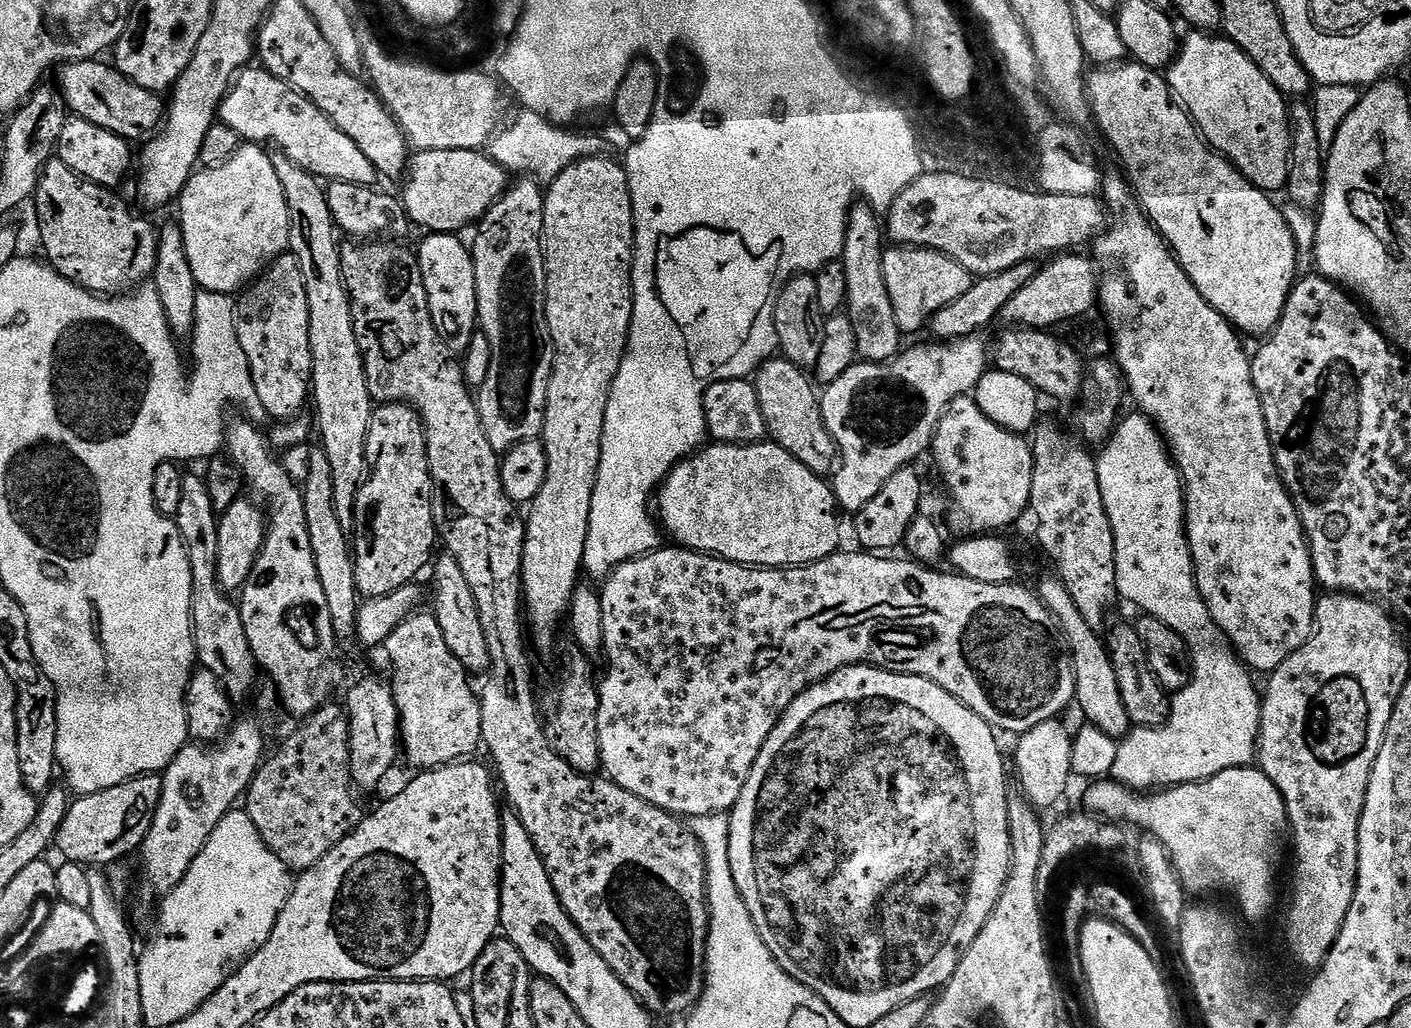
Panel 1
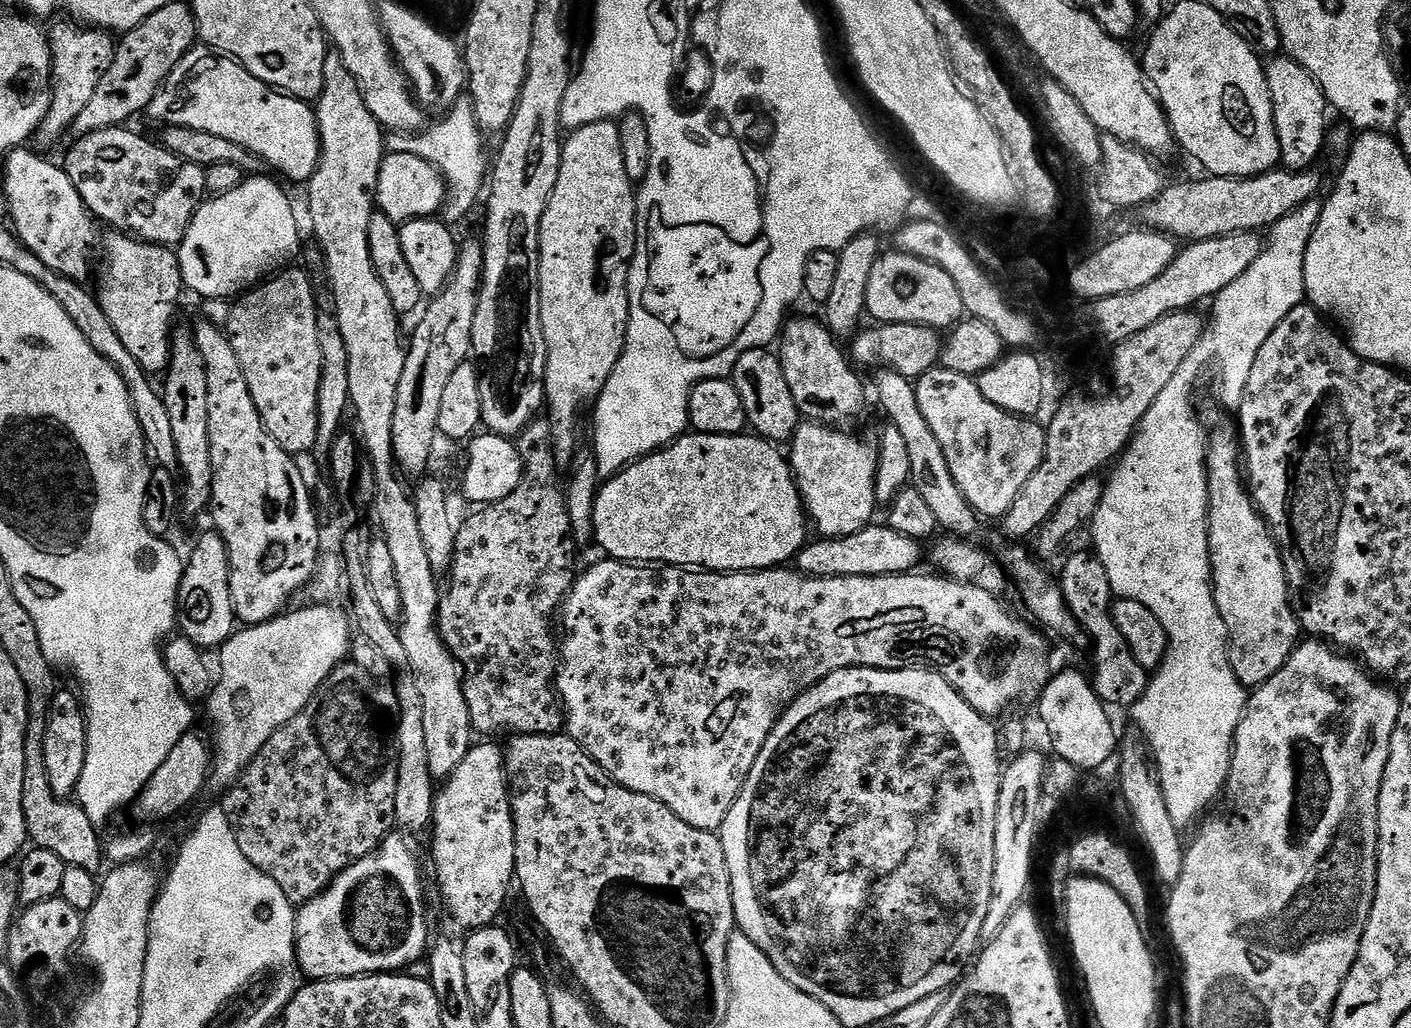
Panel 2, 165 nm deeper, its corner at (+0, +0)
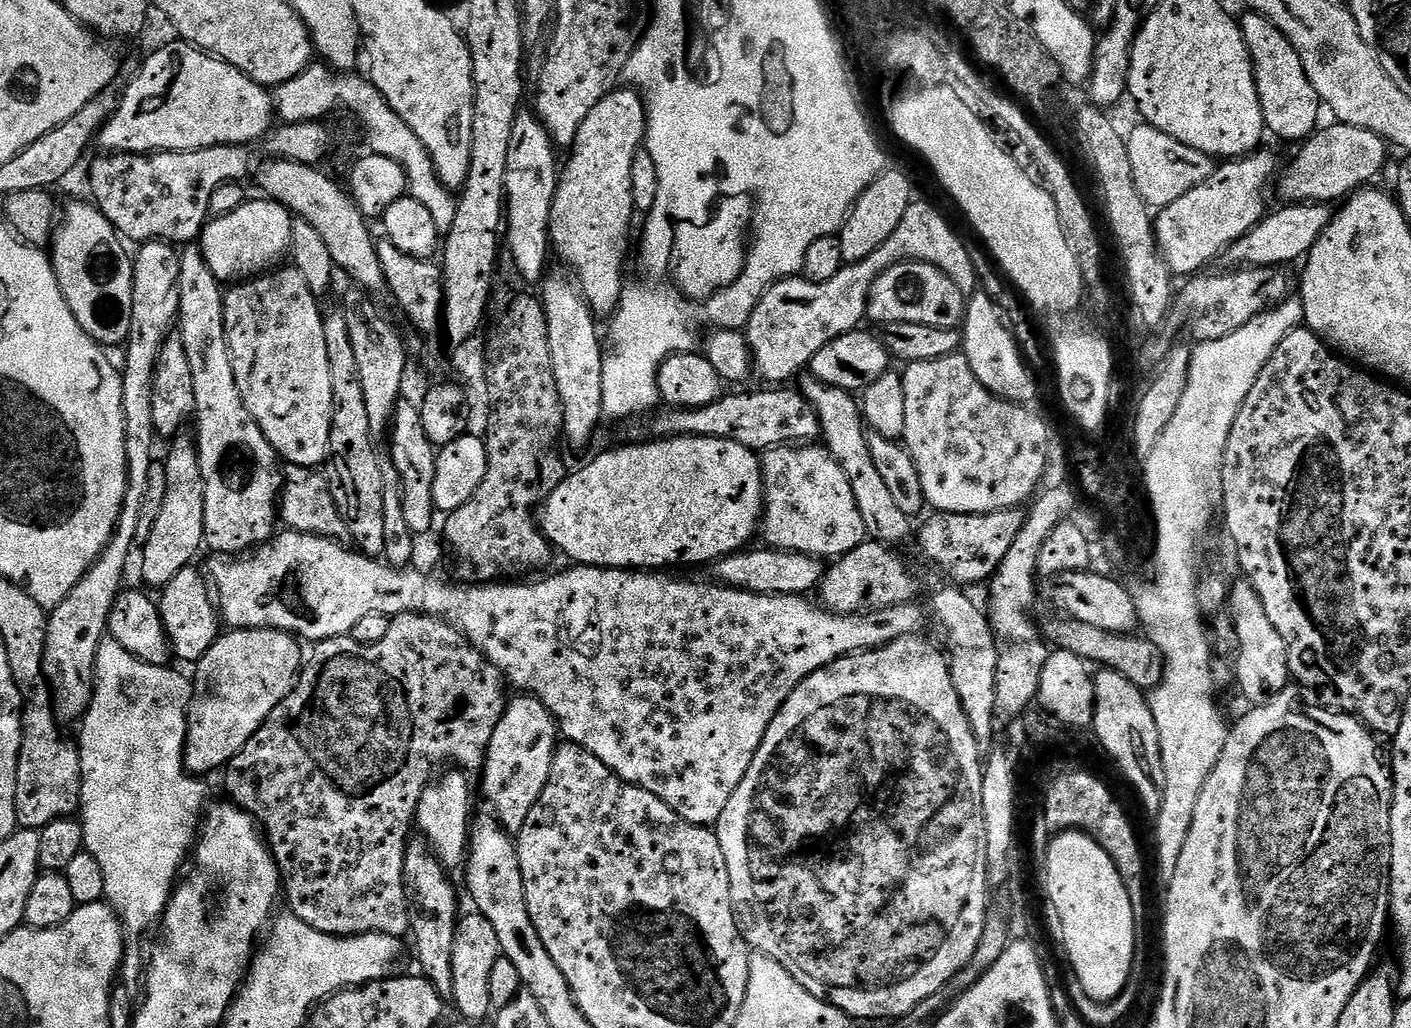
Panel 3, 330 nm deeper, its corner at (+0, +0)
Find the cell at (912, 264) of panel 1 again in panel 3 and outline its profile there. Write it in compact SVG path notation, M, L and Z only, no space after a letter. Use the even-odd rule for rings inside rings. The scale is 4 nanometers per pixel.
M923 262L893 264L872 284L868 295L869 321L889 326L892 323L916 323L918 326L959 329L964 323L966 296L954 286L941 268Z

